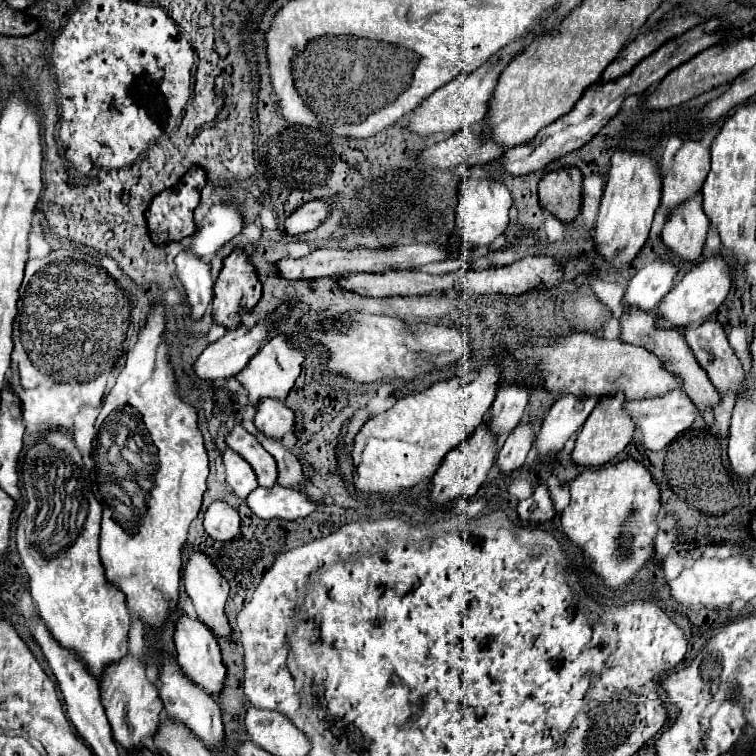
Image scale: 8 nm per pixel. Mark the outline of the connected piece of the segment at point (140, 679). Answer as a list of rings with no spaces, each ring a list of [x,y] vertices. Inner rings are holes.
[[[128,653],[126,657],[122,657],[122,661],[110,663],[110,667],[102,671],[100,689],[102,689],[102,705],[112,725],[114,741],[120,743],[126,751],[142,749],[144,737],[152,737],[156,733],[158,713],[164,707],[158,697],[156,685],[146,679],[146,665],[132,653]]]

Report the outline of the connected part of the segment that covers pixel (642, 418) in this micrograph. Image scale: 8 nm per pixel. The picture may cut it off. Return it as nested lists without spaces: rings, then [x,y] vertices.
[[[682,389],[668,391],[662,397],[628,401],[626,411],[630,411],[630,415],[636,423],[636,439],[640,439],[646,445],[646,449],[652,449],[652,451],[664,449],[674,437],[678,437],[680,433],[690,429],[690,425],[698,417],[698,407],[690,401],[690,397]]]

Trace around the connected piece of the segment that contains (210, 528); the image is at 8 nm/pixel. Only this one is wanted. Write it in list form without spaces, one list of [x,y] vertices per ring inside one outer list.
[[[214,501],[206,511],[204,529],[216,541],[232,541],[240,533],[240,515],[228,503]]]

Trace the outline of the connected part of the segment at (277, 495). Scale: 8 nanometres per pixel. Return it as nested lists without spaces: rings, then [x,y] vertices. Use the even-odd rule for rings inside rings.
[[[274,485],[270,489],[258,487],[248,495],[246,503],[260,519],[298,519],[308,517],[312,511],[318,509],[318,505],[310,501],[306,493],[296,487],[282,485]]]

